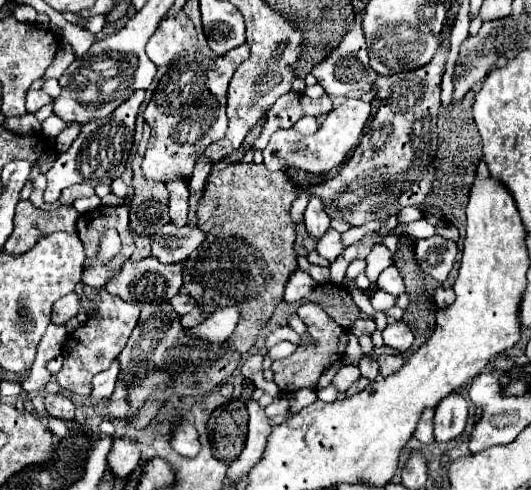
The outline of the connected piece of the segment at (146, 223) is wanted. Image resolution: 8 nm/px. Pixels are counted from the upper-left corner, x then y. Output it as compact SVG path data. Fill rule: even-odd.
M145 123L143 137L139 142L135 159L131 163L133 171L131 186L134 191L129 202L129 228L141 236L153 236L161 226L171 222L169 218L169 192L163 182L144 179L141 162L145 155L151 128Z

